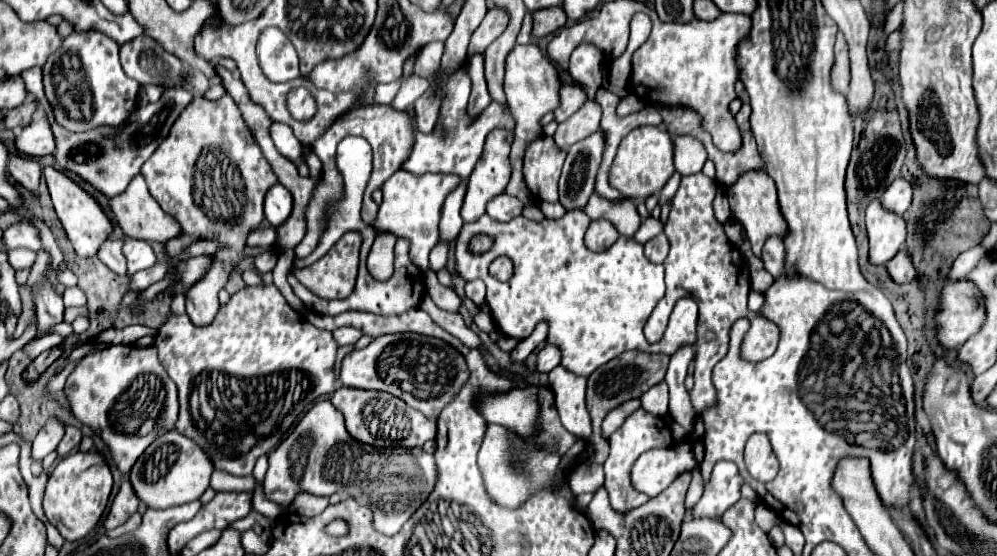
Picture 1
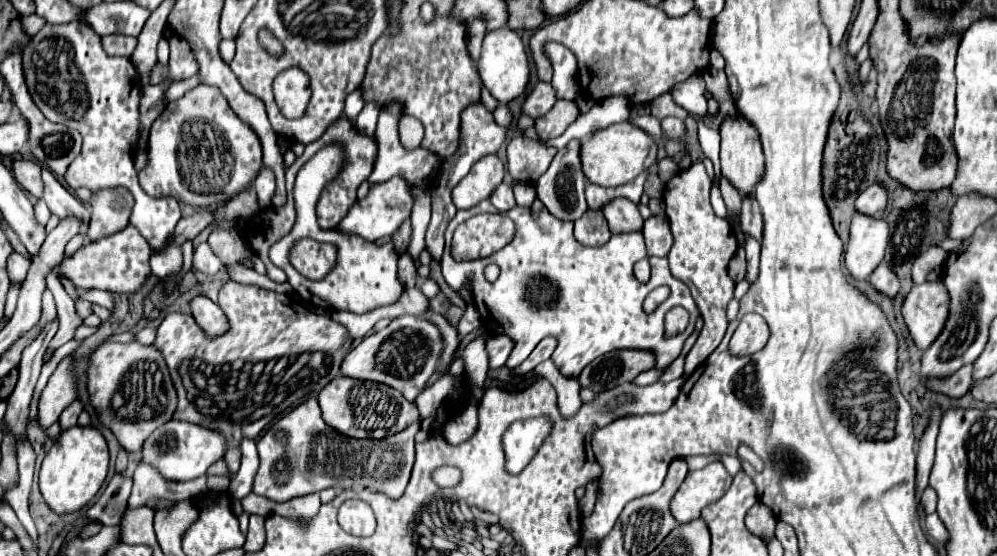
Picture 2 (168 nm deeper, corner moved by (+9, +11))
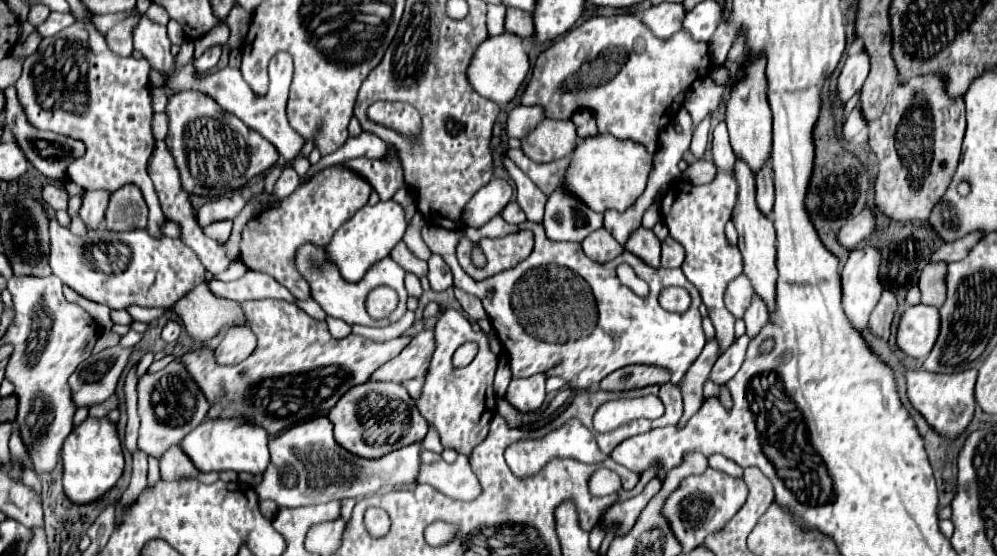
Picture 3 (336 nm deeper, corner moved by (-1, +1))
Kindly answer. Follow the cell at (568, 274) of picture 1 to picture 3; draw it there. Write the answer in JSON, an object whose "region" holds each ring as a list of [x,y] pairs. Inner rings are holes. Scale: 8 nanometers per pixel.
{"region":[[[500,215],[478,229],[466,227],[466,235],[471,241],[478,242],[484,237],[504,237],[518,231],[520,227],[521,230],[528,229],[534,233],[532,253],[516,267],[506,269],[486,281],[474,281],[472,277],[468,277],[456,261],[452,249],[456,249],[462,231],[448,231],[434,225],[422,227],[424,243],[450,267],[454,275],[454,287],[460,287],[482,301],[486,315],[508,353],[508,365],[514,379],[532,377],[538,373],[544,373],[548,377],[558,375],[566,379],[572,389],[582,391],[600,383],[606,375],[620,367],[644,363],[668,369],[672,373],[672,383],[680,385],[686,371],[698,359],[706,343],[702,331],[702,315],[698,311],[702,299],[698,289],[684,277],[682,269],[654,271],[628,251],[620,253],[610,263],[600,265],[584,255],[580,243],[550,241],[542,231],[542,225],[530,221],[524,221],[520,226],[510,225]],[[620,263],[630,263],[636,275],[650,285],[648,297],[638,297],[630,287],[620,283],[616,275],[616,267]],[[528,271],[534,271],[534,279],[520,281]],[[670,285],[684,287],[688,289],[688,293],[692,293],[692,305],[682,315],[664,311],[658,305],[660,291]],[[514,299],[518,301],[518,307],[514,307]]]}

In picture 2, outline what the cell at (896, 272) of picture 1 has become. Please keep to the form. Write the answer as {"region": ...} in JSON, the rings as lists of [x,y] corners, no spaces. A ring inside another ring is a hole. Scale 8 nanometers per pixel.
{"region":[[[880,263],[876,269],[874,269],[874,273],[870,275],[870,283],[878,289],[878,291],[882,291],[884,295],[888,295],[888,297],[894,297],[896,293],[898,293],[898,289],[900,289],[900,279],[898,279],[898,275],[890,269],[890,265],[886,265],[886,263]]]}

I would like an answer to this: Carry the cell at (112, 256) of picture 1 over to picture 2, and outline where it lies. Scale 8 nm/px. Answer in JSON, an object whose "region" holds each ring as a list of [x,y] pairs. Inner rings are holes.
{"region":[[[122,189],[98,191],[90,199],[92,219],[88,225],[88,239],[98,241],[112,233],[118,233],[128,225],[128,213],[132,209],[132,195]]]}

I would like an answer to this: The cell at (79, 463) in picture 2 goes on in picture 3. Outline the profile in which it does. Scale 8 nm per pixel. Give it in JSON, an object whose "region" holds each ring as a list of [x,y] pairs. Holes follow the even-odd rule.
{"region":[[[86,417],[66,437],[62,447],[64,461],[64,491],[74,503],[90,503],[116,485],[124,471],[124,453],[118,437],[118,427],[108,417]]]}

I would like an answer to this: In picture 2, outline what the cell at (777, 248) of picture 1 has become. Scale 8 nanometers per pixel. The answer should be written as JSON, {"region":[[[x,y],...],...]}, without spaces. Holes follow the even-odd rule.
{"region":[[[754,195],[742,199],[742,229],[756,241],[762,241],[764,221],[762,221],[762,213],[760,213],[760,207],[756,205]]]}

